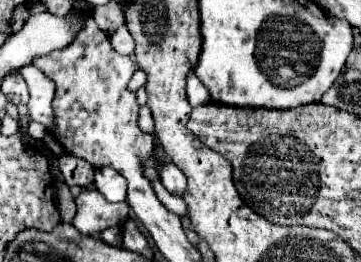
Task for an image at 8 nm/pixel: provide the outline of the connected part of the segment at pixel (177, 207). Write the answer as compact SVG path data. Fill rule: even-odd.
M153 181L153 189L155 189L157 197L161 197L161 203L163 203L165 207L169 207L175 215L179 215L181 219L187 219L187 217L189 217L187 203L185 203L179 195L171 195L171 193L167 193L167 191L163 189L163 185L161 185L161 181Z

